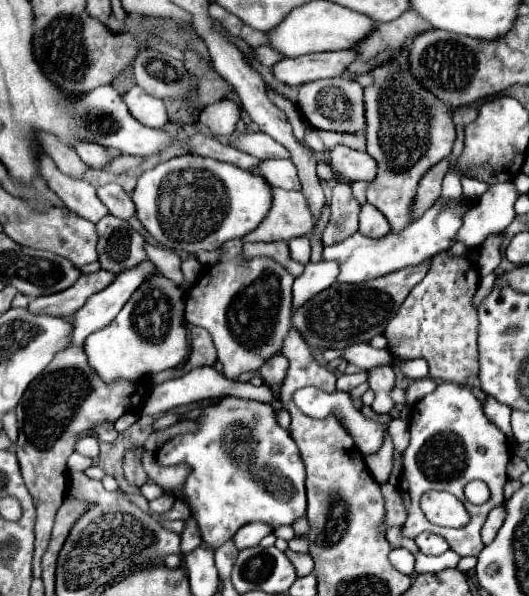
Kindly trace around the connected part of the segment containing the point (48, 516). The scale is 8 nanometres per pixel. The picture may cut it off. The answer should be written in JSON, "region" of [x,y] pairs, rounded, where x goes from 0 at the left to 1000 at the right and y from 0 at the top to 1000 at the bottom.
{"region":[[[129,581],[113,587],[98,607],[83,617],[83,624],[57,641],[49,661],[38,668],[30,681],[34,698],[34,742],[30,765],[38,775],[45,812],[68,849],[68,909],[64,909],[64,940],[60,940],[60,966],[76,970],[76,936],[91,916],[95,889],[102,879],[106,856],[113,852],[129,792],[125,772],[140,758],[147,728],[166,725],[181,711],[219,708],[231,695],[253,691],[265,685],[284,644],[276,641],[246,641],[246,638],[216,638],[197,641],[166,611],[166,597],[151,581]]]}

